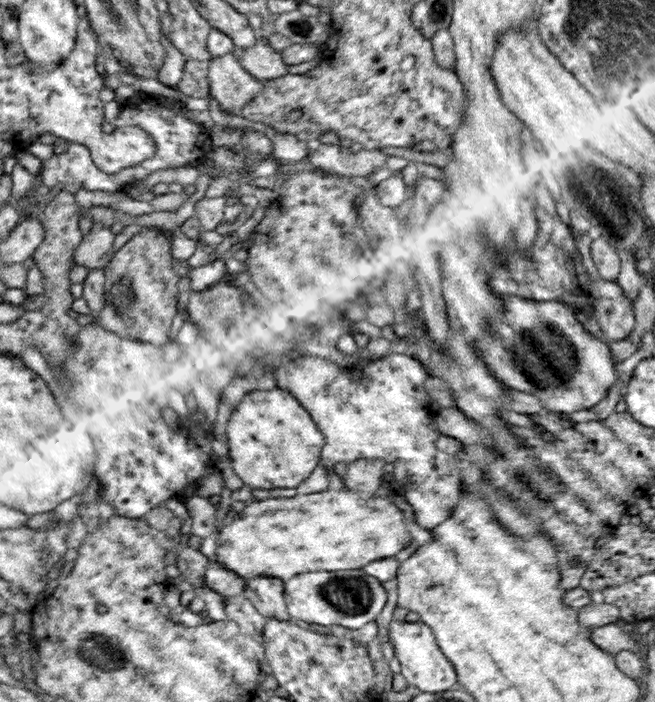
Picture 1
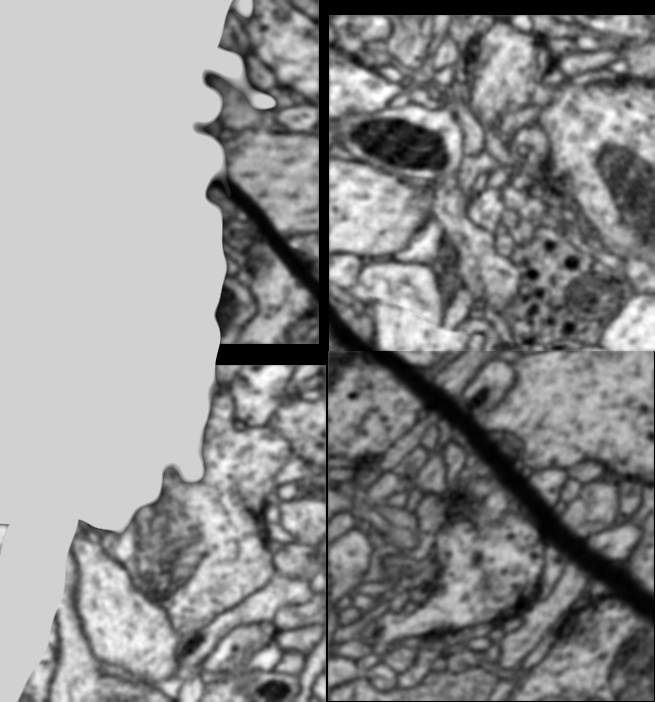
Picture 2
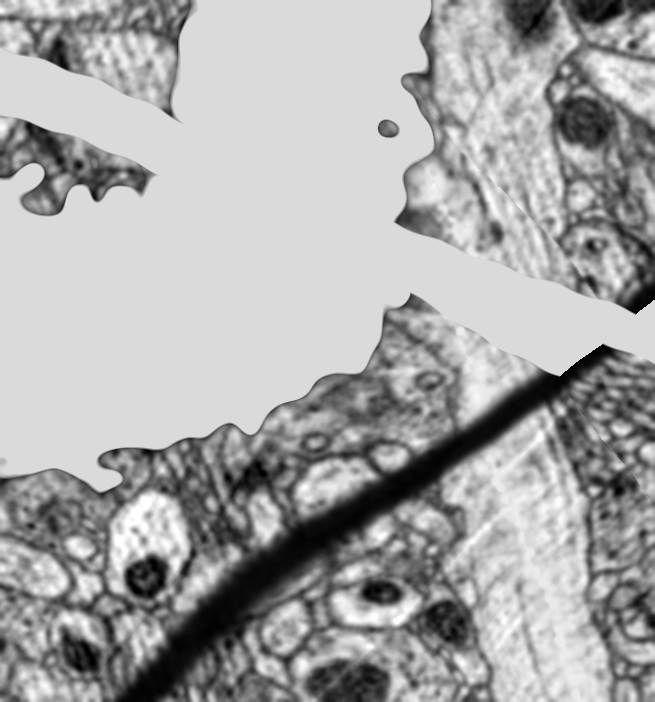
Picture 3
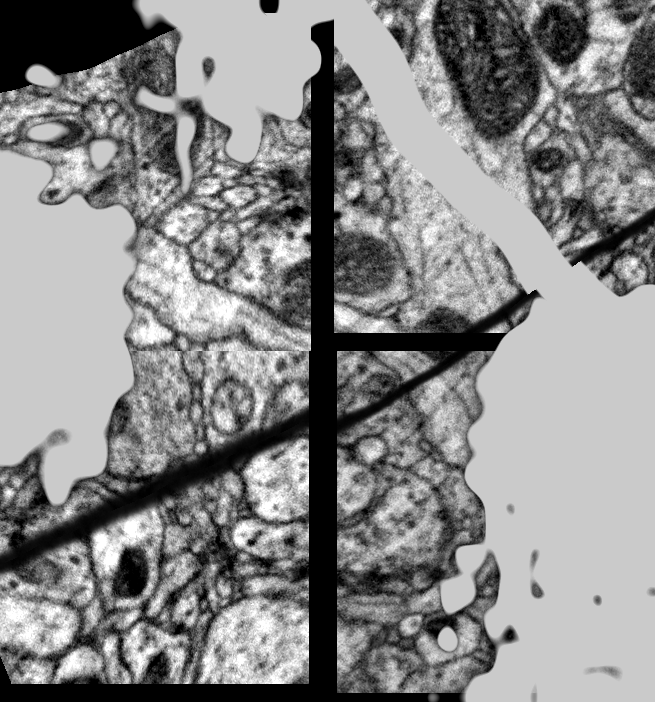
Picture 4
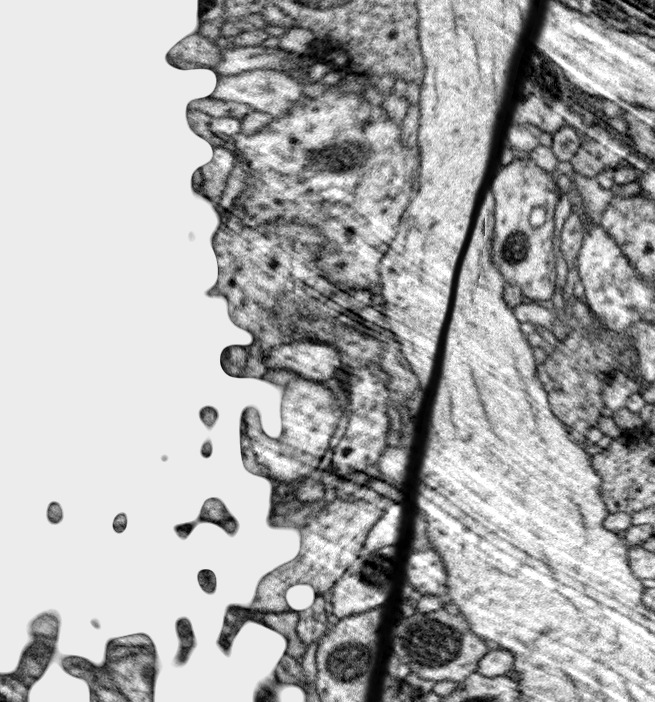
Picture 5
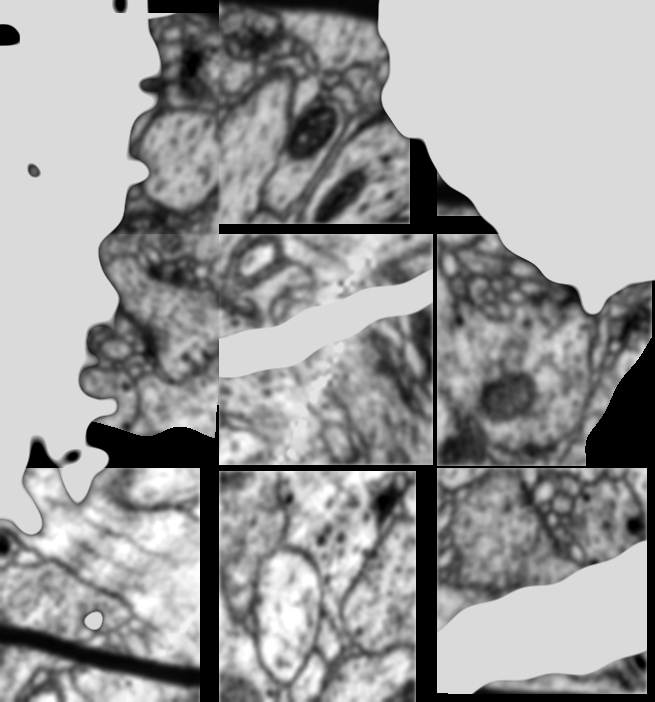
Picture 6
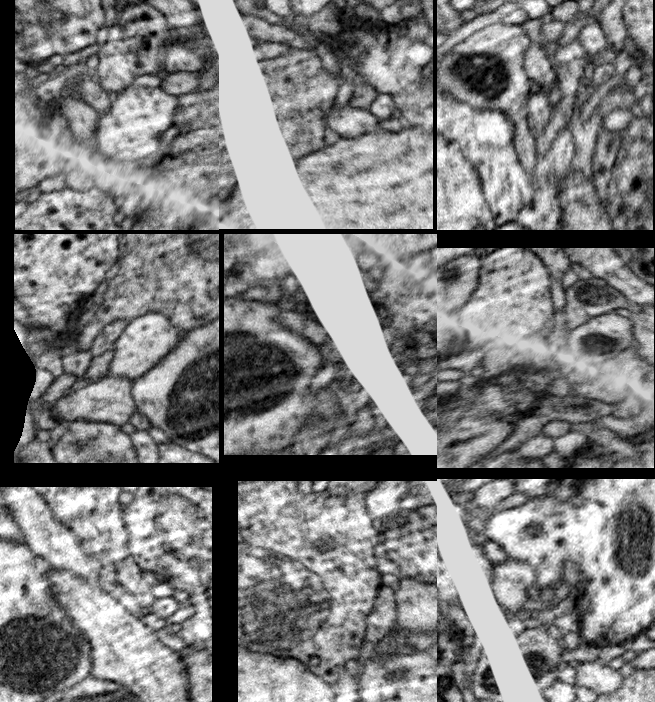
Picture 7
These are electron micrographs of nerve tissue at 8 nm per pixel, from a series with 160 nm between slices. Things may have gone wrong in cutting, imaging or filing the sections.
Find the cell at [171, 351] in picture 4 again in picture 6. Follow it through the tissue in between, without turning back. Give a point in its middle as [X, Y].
[363, 380]

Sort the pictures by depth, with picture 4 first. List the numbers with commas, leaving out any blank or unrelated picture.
4, 3, 5, 6, 1, 2, 7

